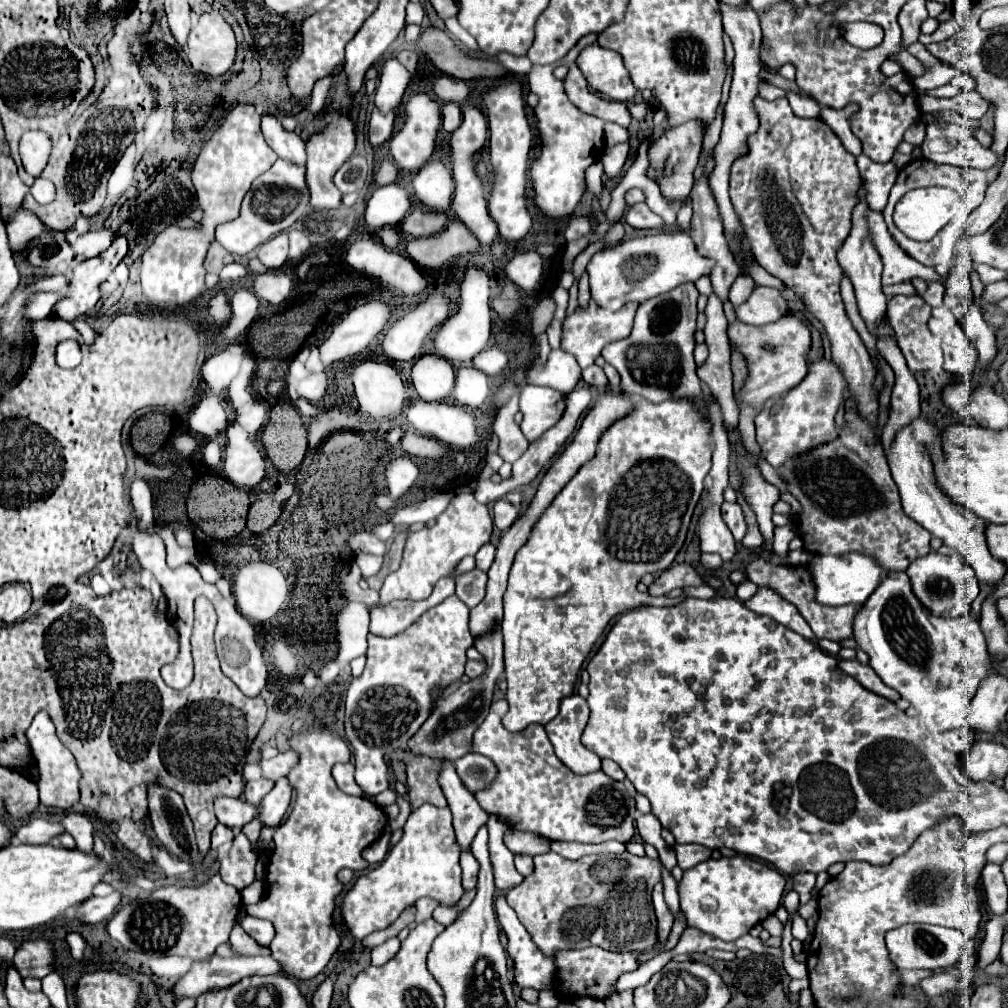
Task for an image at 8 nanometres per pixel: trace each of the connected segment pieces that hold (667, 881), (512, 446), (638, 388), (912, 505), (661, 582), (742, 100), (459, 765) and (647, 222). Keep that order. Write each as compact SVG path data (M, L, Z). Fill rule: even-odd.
M663 868L663 886L665 886L665 900L669 904L669 908L673 908L673 914L677 916L679 912L679 894L677 894L677 882L673 880L673 876Z
M513 398L509 404L505 404L493 422L495 434L499 436L499 456L505 462L515 462L529 446L519 426L513 422L513 414L517 412L517 398Z
M681 284L671 292L655 296L639 306L631 336L613 342L603 350L605 362L611 364L621 376L621 384L615 388L615 392L631 400L645 398L651 402L703 396L693 360L693 350L697 344L697 298L699 292L695 284Z
M905 426L895 436L895 442L893 442L891 450L887 452L887 460L889 460L893 480L899 486L901 504L903 504L905 514L909 518L913 518L915 522L919 522L923 528L927 528L933 536L941 538L943 544L961 552L965 556L965 560L973 566L973 570L977 572L979 582L985 582L985 584L997 588L997 584L1003 578L1007 568L1003 566L1003 562L995 560L987 548L987 542L983 536L985 520L981 520L979 516L975 516L971 510L963 508L961 504L949 500L949 496L941 490L941 486L935 480L933 464L927 458L927 454L923 452L923 444L913 436L909 426Z
M675 564L673 568L665 570L661 576L655 578L655 582L649 586L651 596L663 596L673 588L683 588L683 586L701 586L703 580L699 578L697 570L689 564Z
M719 2L721 6L721 14L723 14L723 28L725 32L731 36L731 42L735 46L735 60L733 60L733 66L735 66L735 74L733 74L733 82L731 82L731 92L729 92L729 100L725 104L725 120L723 120L723 130L721 130L721 140L719 144L715 146L713 150L713 158L715 158L715 166L713 170L709 172L707 176L707 182L709 182L709 188L713 192L713 198L717 202L717 212L719 212L719 218L721 218L721 224L723 224L723 230L725 230L725 238L729 242L729 250L731 254L735 256L735 262L741 266L741 274L747 274L747 264L751 264L755 258L753 258L753 252L751 252L751 246L747 242L747 236L745 236L745 228L743 224L739 222L733 206L731 206L731 200L729 200L729 194L727 194L727 188L729 188L729 174L731 174L731 164L745 156L747 154L747 138L751 136L751 132L757 132L759 128L759 116L755 112L755 106L753 106L753 100L757 98L759 94L759 84L761 84L761 78L759 78L759 72L761 72L761 62L759 62L759 48L761 48L761 24L759 24L759 16L755 14L755 10L749 6L741 6L741 8L733 8L733 6L727 6L723 2Z
M473 752L455 760L455 770L457 770L459 778L463 780L463 786L473 794L491 786L491 782L497 776L495 764L491 764L491 760L487 760L487 756L479 756Z
M635 204L629 208L629 212L625 214L625 220L633 226L633 228L661 228L663 220L649 210L647 204Z

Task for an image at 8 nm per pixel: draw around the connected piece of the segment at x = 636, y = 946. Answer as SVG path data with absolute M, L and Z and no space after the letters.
M555 852L535 856L535 870L519 886L511 888L507 904L517 912L519 922L527 928L533 942L547 956L555 956L555 950L575 950L587 946L601 946L611 952L645 952L657 944L657 918L651 906L651 888L661 882L661 862L649 856L623 854L599 854L583 856L581 860L565 860Z

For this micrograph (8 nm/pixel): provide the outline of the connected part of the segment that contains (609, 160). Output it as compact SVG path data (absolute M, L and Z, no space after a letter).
M615 144L615 146L605 146L605 152L601 156L601 162L605 166L605 176L609 180L621 178L623 176L623 166L629 156L629 144Z

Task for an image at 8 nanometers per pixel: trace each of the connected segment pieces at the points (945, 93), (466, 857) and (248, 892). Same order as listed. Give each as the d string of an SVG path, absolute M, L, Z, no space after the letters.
M945 84L945 86L939 86L935 90L929 90L929 92L921 92L921 94L929 94L929 96L935 96L935 98L951 98L951 96L957 96L961 90L951 86L951 84Z
M471 850L461 854L461 868L463 868L463 888L465 890L473 890L477 884L477 872L479 872L479 864L473 858Z
M253 882L251 886L247 886L241 896L243 896L243 904L249 906L249 904L255 904L263 898L263 892L265 892L265 884L263 882Z

